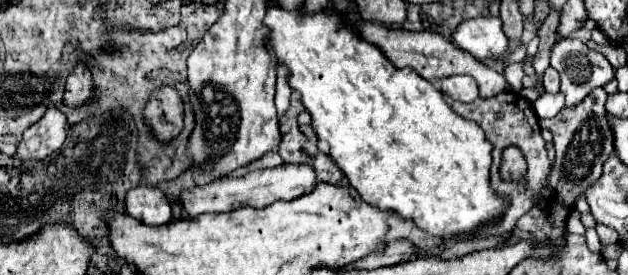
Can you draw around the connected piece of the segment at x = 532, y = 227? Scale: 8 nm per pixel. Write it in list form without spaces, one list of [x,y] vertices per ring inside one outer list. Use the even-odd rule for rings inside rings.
[[[596,87],[586,99],[582,99],[574,107],[564,107],[556,117],[544,119],[542,127],[548,129],[554,135],[554,149],[556,149],[556,161],[548,179],[548,189],[542,193],[542,201],[538,207],[530,209],[526,215],[522,215],[512,231],[512,239],[508,243],[516,243],[522,239],[530,241],[544,241],[544,237],[558,237],[566,233],[566,219],[570,211],[574,209],[576,197],[586,193],[588,185],[602,175],[602,163],[612,155],[612,135],[610,135],[610,123],[608,113],[604,109],[606,103],[606,91],[602,87]]]

